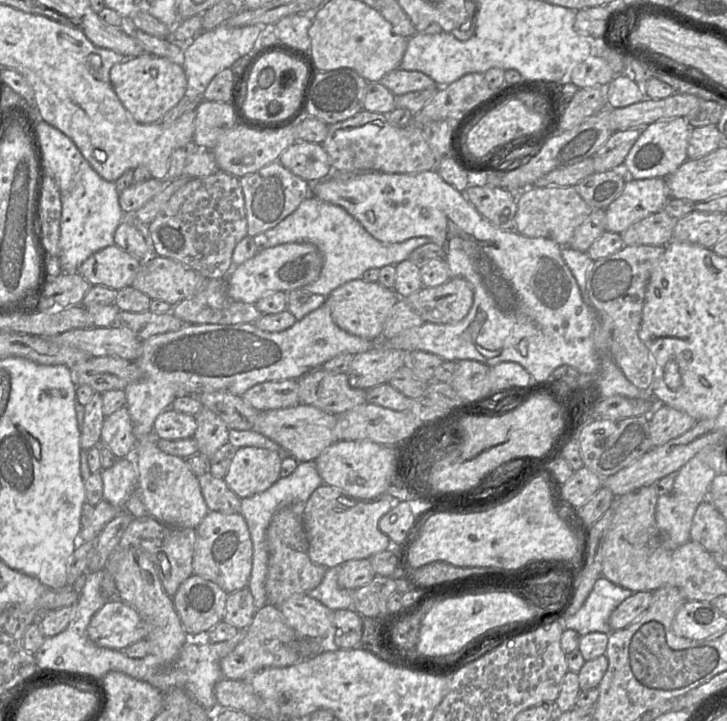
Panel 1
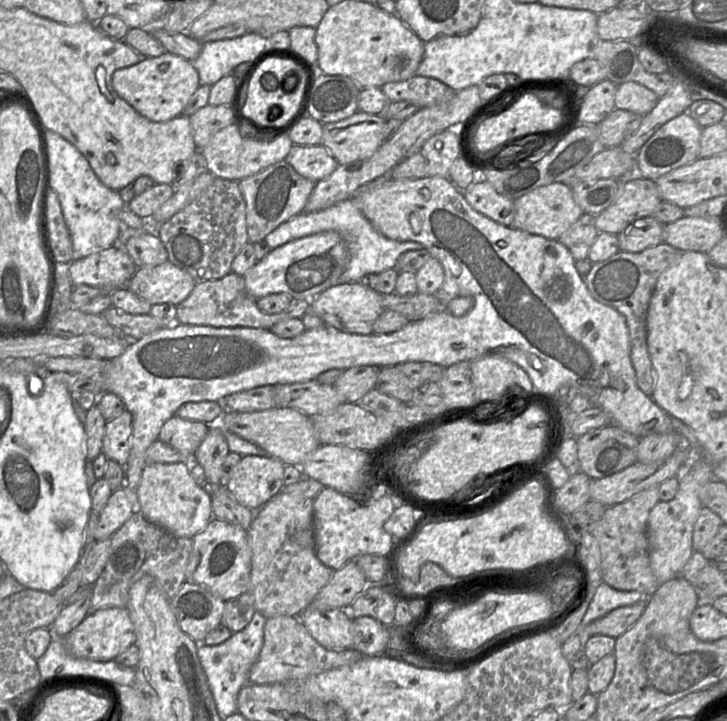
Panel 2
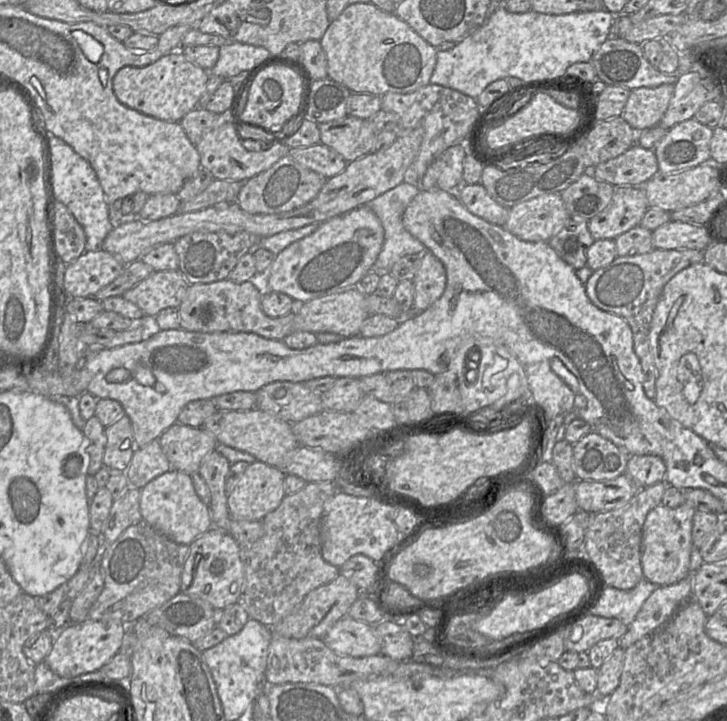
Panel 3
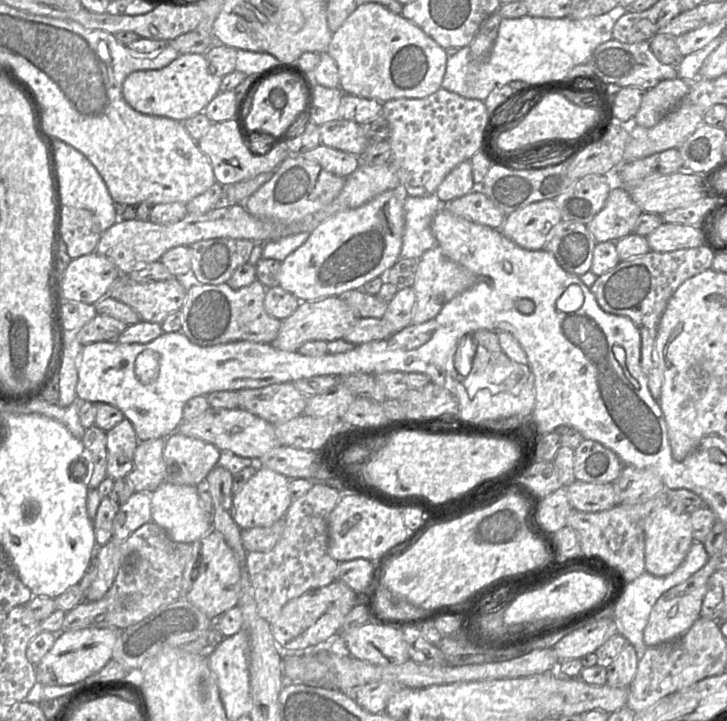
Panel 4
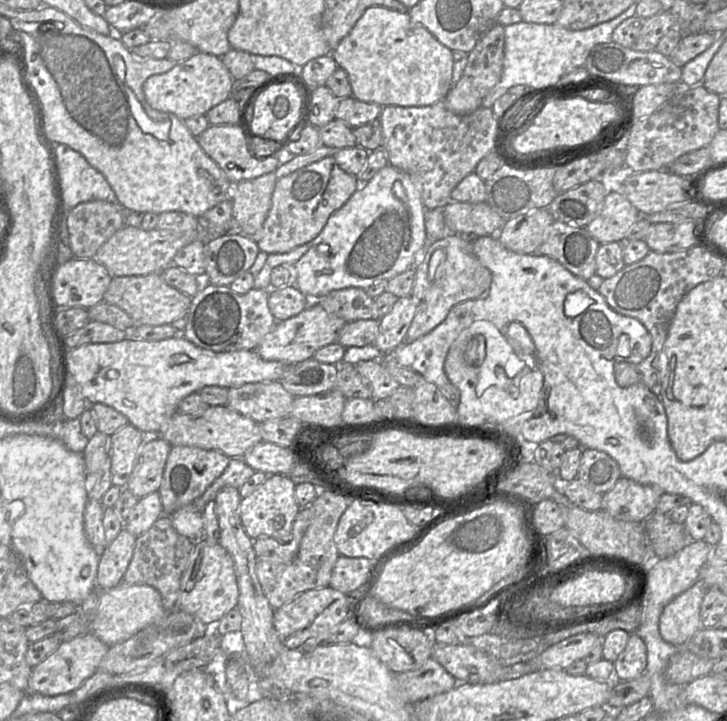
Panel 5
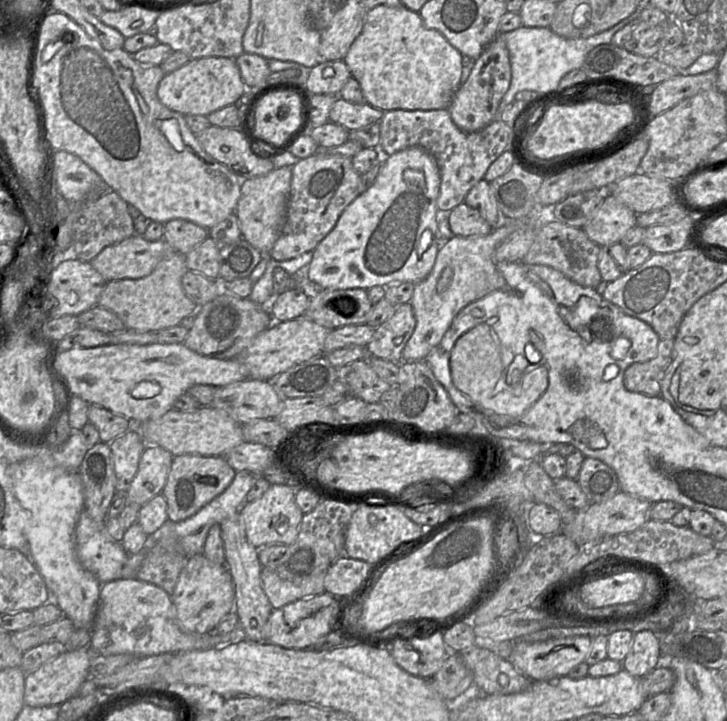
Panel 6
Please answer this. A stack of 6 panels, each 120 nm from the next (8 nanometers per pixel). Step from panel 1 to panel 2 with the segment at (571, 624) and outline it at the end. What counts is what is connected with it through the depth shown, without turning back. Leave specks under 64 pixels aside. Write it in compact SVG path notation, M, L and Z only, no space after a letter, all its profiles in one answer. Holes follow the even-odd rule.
M602 581L581 621L581 627L587 626L614 609L633 605L644 598L648 599L641 592L616 590Z

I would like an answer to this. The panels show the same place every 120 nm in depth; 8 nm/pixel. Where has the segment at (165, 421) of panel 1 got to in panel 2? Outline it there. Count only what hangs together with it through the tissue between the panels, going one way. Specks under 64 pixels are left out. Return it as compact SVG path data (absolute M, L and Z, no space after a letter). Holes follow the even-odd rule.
M174 415L164 423L158 439L179 451L186 462L191 463L209 430L209 424Z

